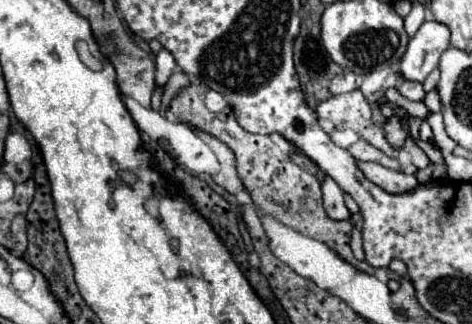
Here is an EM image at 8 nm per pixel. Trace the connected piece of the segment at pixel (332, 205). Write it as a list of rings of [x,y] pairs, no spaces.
[[[326,176],[326,180],[322,182],[322,192],[324,192],[324,210],[326,210],[326,214],[332,220],[348,220],[350,212],[344,204],[344,192],[330,176]]]

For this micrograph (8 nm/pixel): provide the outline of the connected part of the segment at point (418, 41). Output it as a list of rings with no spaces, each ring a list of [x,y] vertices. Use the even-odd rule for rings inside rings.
[[[426,20],[408,44],[400,60],[400,76],[410,82],[424,82],[426,76],[438,66],[440,54],[450,46],[450,32],[436,20]]]

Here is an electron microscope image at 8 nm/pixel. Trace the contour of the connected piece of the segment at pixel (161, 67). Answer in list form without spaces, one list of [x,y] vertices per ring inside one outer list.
[[[162,48],[158,54],[156,54],[156,66],[158,66],[158,72],[156,72],[156,86],[164,86],[166,80],[170,78],[176,62],[174,62],[174,56]]]

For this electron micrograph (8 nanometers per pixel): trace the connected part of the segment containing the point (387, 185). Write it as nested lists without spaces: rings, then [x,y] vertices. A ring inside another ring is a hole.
[[[358,160],[358,168],[362,170],[362,174],[370,182],[378,184],[386,192],[410,192],[418,184],[416,176],[408,176],[404,172],[390,170],[390,168],[384,168],[380,164],[374,164],[374,162],[360,162]]]

